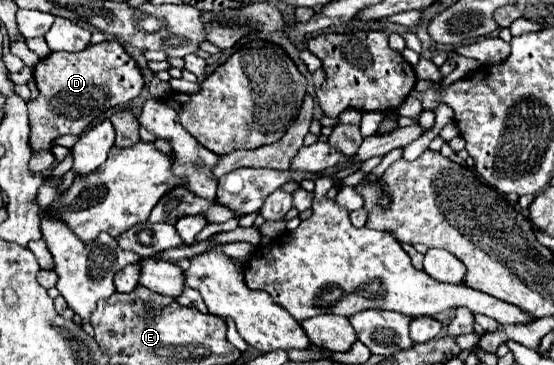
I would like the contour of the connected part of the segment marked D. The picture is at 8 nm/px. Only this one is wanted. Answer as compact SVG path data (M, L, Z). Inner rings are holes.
M106 40L102 44L88 46L80 52L52 52L50 56L42 58L34 66L34 82L38 86L38 96L28 102L28 120L30 120L30 148L50 150L54 140L64 134L82 134L94 120L98 120L106 110L114 106L124 106L132 98L142 92L144 78L134 64L134 60L126 54L118 40Z

